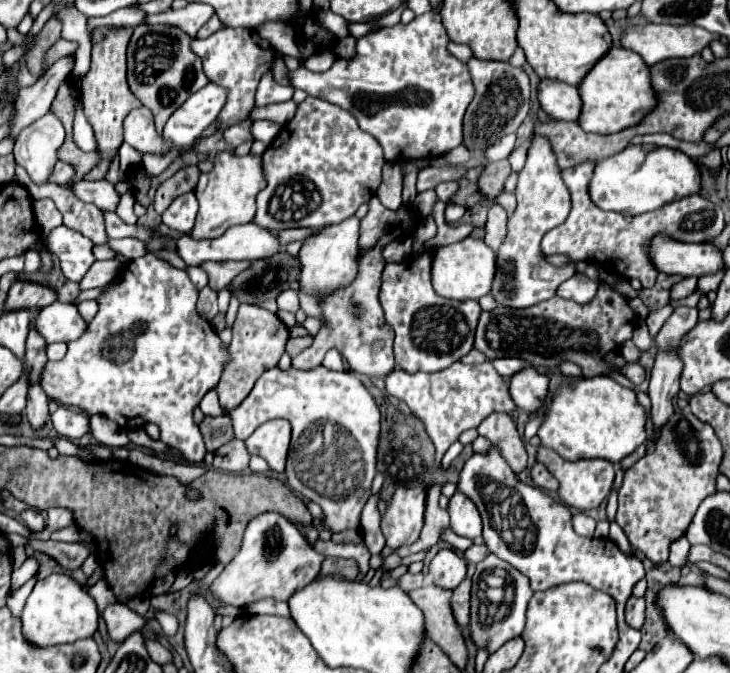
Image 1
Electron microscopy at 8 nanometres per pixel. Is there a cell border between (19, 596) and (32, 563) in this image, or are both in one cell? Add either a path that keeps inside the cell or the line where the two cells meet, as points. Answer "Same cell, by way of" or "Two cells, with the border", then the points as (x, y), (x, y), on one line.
Two cells, with the border (11, 591), (19, 589), (19, 587), (22, 587), (25, 583), (27, 583), (27, 581), (30, 581), (34, 576), (37, 576)

